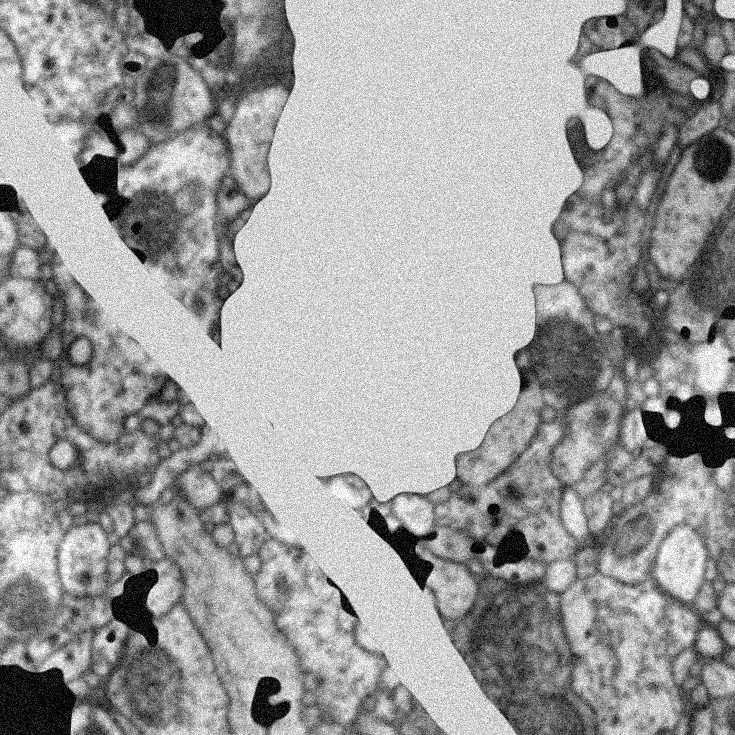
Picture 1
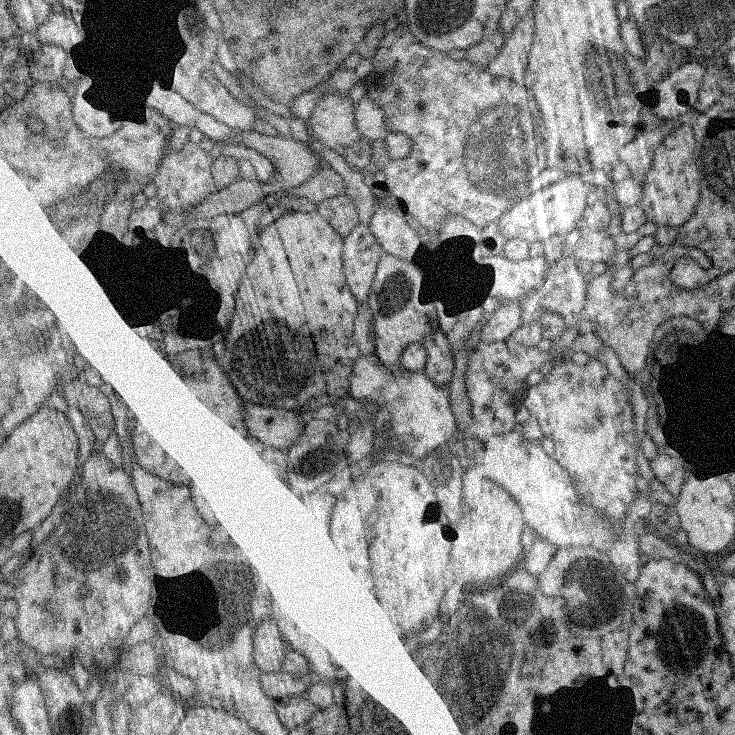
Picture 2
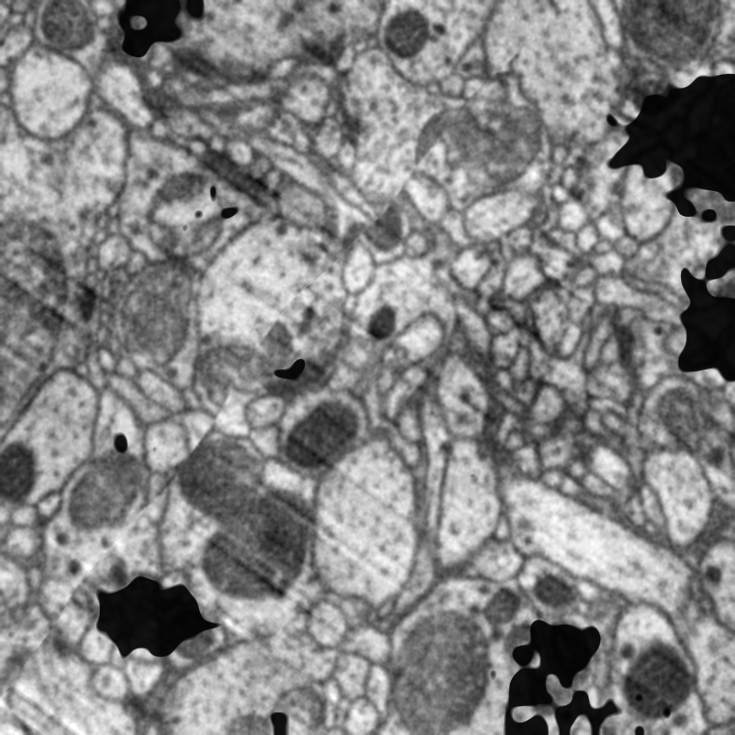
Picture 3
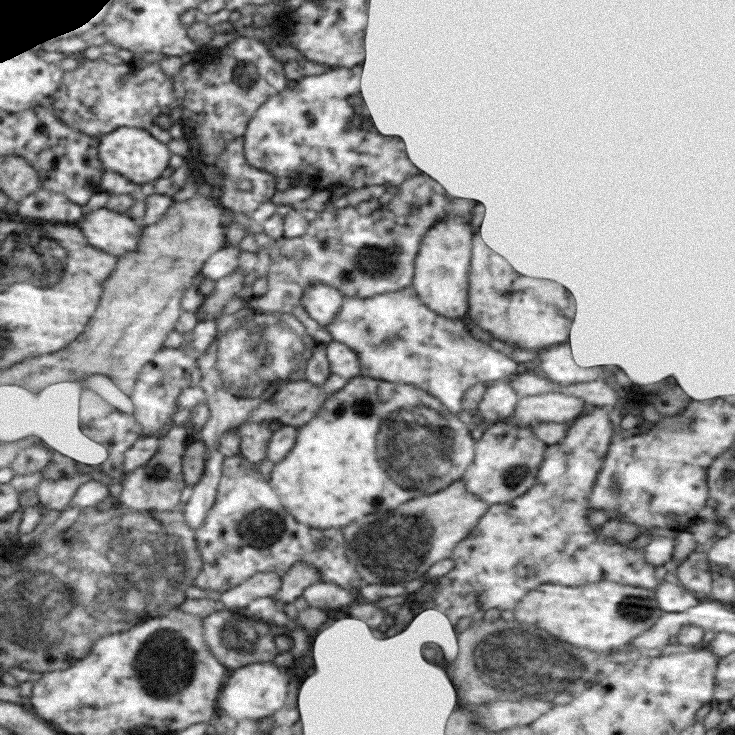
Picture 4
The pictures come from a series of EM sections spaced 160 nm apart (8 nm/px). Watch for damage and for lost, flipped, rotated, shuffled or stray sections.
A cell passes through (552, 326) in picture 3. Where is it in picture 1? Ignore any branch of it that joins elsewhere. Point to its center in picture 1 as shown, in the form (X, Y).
(199, 488)

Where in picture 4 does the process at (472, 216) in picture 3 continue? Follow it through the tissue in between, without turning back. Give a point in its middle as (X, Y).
(117, 233)

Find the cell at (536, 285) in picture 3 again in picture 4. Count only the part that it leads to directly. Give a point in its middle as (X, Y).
(323, 301)

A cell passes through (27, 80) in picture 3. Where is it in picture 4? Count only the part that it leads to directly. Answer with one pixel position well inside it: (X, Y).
(258, 689)

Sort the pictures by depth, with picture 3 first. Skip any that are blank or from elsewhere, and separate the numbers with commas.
3, 2, 1, 4

